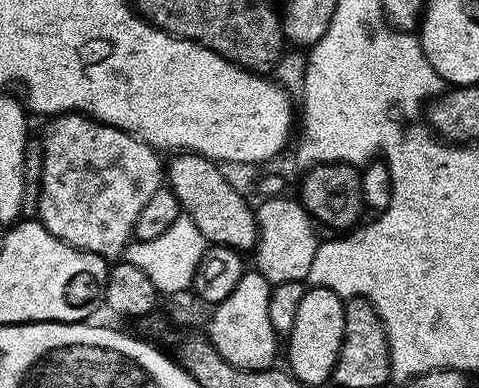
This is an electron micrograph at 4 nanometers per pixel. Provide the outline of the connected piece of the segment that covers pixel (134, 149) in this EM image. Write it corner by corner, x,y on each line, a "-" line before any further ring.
80,112
53,116
40,139
43,155
43,177
38,185
39,222
47,231
72,247
94,252
107,259
117,258
132,237
138,215
147,201
164,183
164,163
155,148
126,134
124,130
98,122

